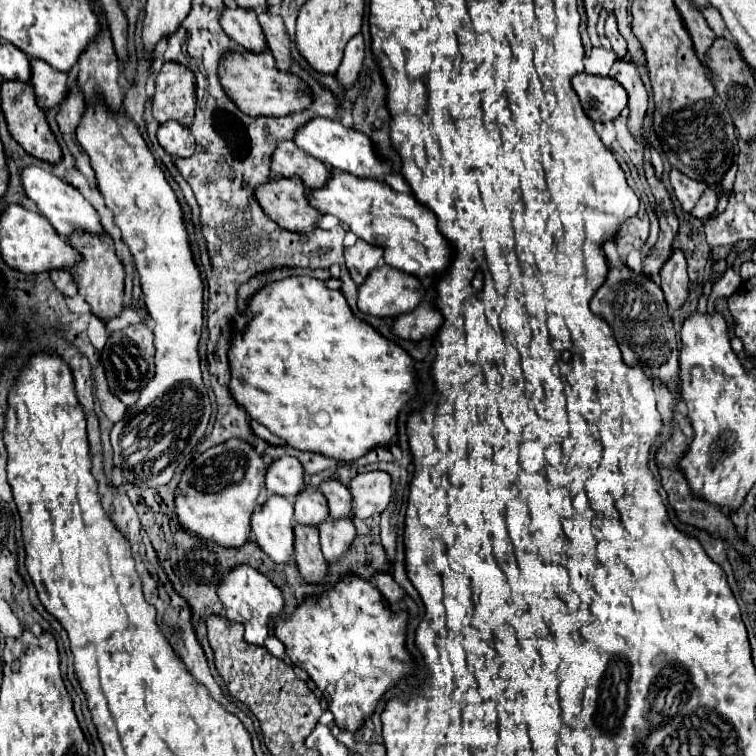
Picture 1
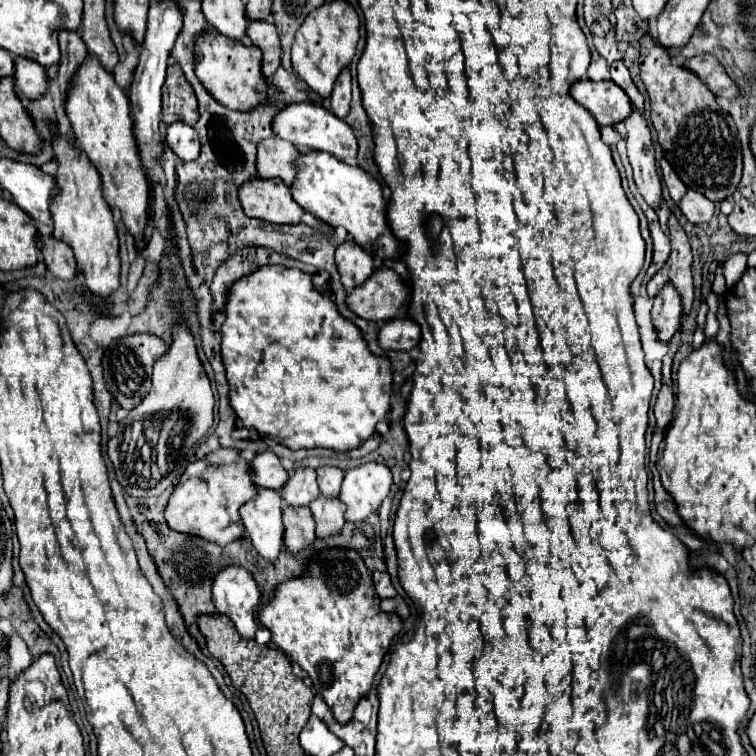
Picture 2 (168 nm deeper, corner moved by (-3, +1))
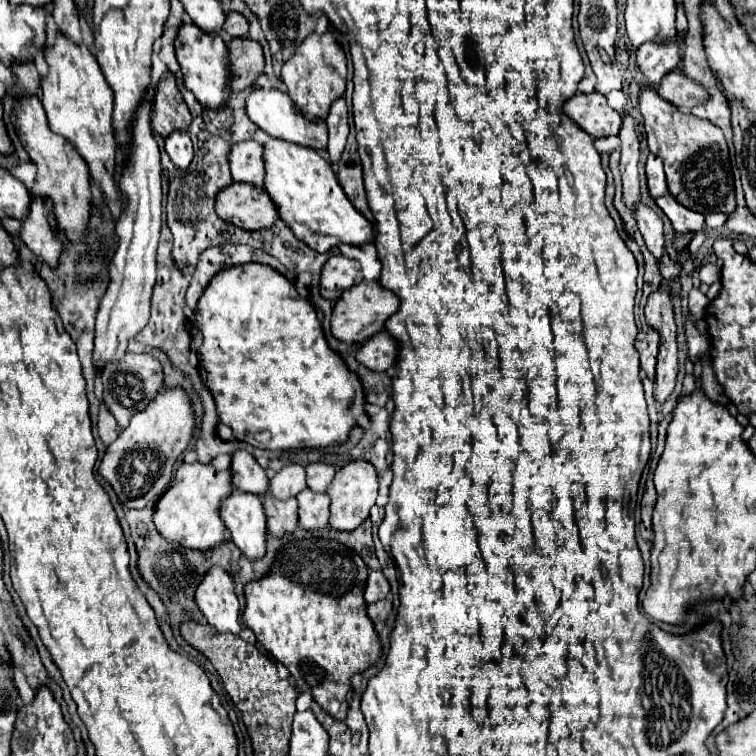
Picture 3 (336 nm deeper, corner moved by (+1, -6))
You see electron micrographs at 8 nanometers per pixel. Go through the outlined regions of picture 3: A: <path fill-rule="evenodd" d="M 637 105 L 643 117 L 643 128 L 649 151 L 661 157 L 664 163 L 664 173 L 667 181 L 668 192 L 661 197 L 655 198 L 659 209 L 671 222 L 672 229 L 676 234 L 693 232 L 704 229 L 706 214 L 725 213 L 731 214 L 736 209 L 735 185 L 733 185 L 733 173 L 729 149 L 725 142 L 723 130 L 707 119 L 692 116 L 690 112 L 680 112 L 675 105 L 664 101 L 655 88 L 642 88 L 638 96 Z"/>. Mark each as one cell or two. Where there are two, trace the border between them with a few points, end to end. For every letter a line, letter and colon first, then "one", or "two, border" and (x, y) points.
A: two, border (668, 191), (680, 204), (704, 215)

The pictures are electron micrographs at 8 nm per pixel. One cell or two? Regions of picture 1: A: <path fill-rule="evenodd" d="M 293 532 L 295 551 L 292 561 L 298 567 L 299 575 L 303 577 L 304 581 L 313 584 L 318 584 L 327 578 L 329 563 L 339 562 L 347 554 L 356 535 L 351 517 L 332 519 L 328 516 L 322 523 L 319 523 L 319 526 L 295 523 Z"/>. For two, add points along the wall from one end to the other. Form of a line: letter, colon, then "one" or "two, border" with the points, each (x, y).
A: two, border (317, 526), (319, 547), (328, 564)

